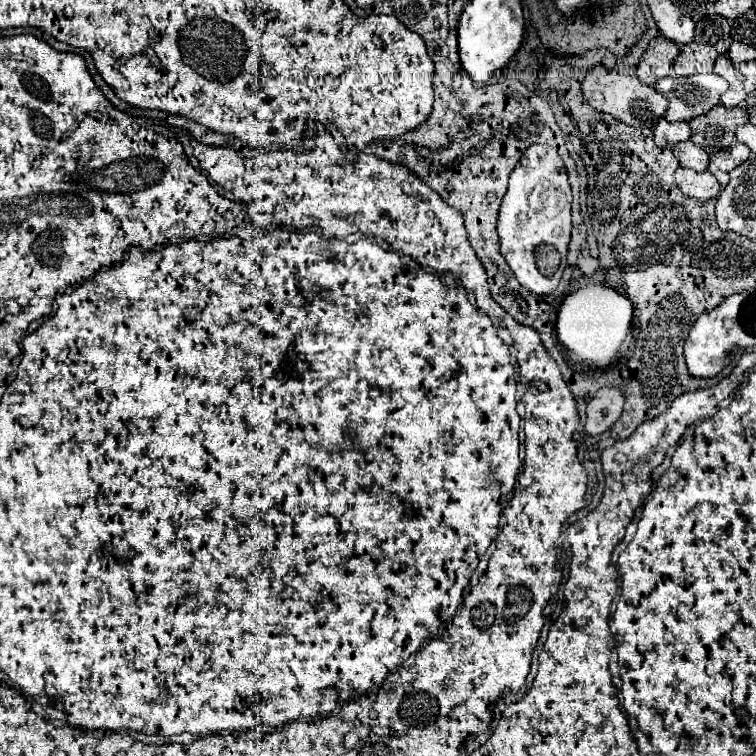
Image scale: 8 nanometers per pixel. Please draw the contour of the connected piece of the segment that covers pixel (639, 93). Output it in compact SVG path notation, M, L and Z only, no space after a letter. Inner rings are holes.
M593 66L583 84L581 84L583 96L585 100L599 112L611 114L613 118L629 124L629 126L647 126L647 128L655 128L655 124L659 122L661 116L665 116L667 112L667 98L663 94L659 94L653 86L647 86L643 82L637 80L637 76L629 76L629 74L619 74L613 70L607 70L603 66Z

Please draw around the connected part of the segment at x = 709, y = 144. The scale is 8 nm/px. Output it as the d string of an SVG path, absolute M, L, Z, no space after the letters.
M717 104L707 114L701 114L693 118L691 124L691 140L701 146L707 154L717 152L721 148L727 148L731 142L735 142L735 128L741 124L747 124L747 110L741 106L725 108L723 104Z

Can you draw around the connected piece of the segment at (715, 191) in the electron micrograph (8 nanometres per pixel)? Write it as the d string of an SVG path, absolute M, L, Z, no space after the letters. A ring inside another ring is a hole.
M679 166L675 172L675 182L685 196L693 196L697 200L709 200L709 198L719 196L719 192L721 192L721 184L717 182L717 178L711 172L699 174L695 170Z

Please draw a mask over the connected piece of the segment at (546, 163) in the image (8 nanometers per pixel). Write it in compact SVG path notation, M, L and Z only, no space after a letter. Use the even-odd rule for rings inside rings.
M533 144L523 152L519 164L513 168L513 172L509 176L509 188L507 188L503 202L501 202L501 208L499 208L497 234L499 234L501 254L521 286L531 290L533 294L549 294L551 290L557 288L561 274L563 274L563 268L565 268L567 246L569 246L569 236L571 236L571 186L567 180L563 160L555 152L555 148ZM551 246L559 254L559 260L555 264L553 262L547 264L545 256L543 256L543 260L539 260L539 256L537 256L539 248L551 248Z

